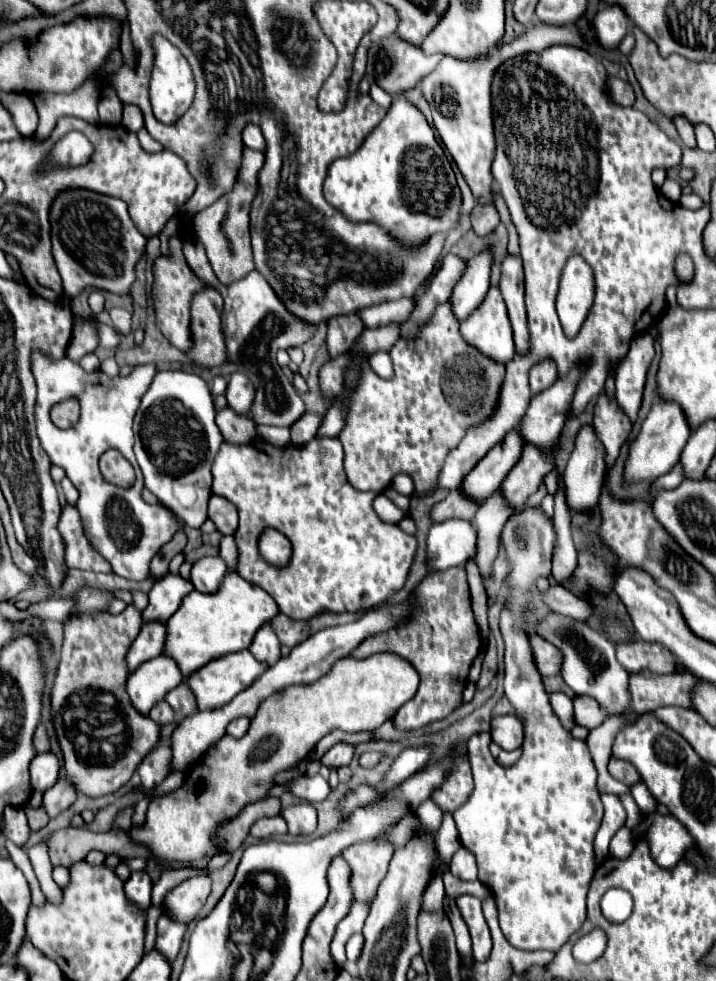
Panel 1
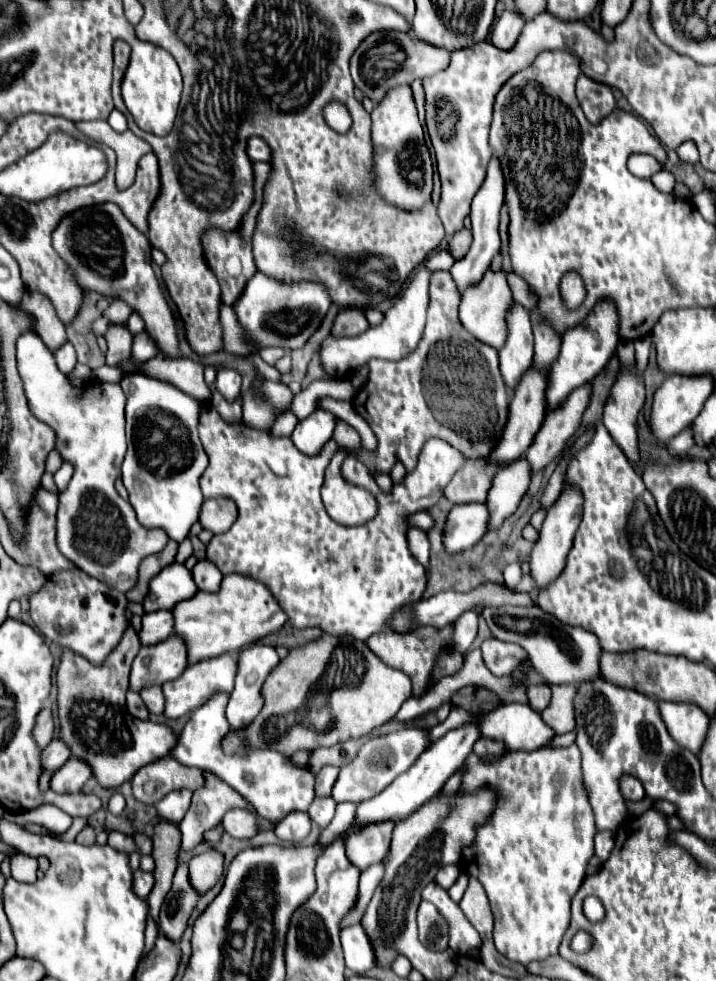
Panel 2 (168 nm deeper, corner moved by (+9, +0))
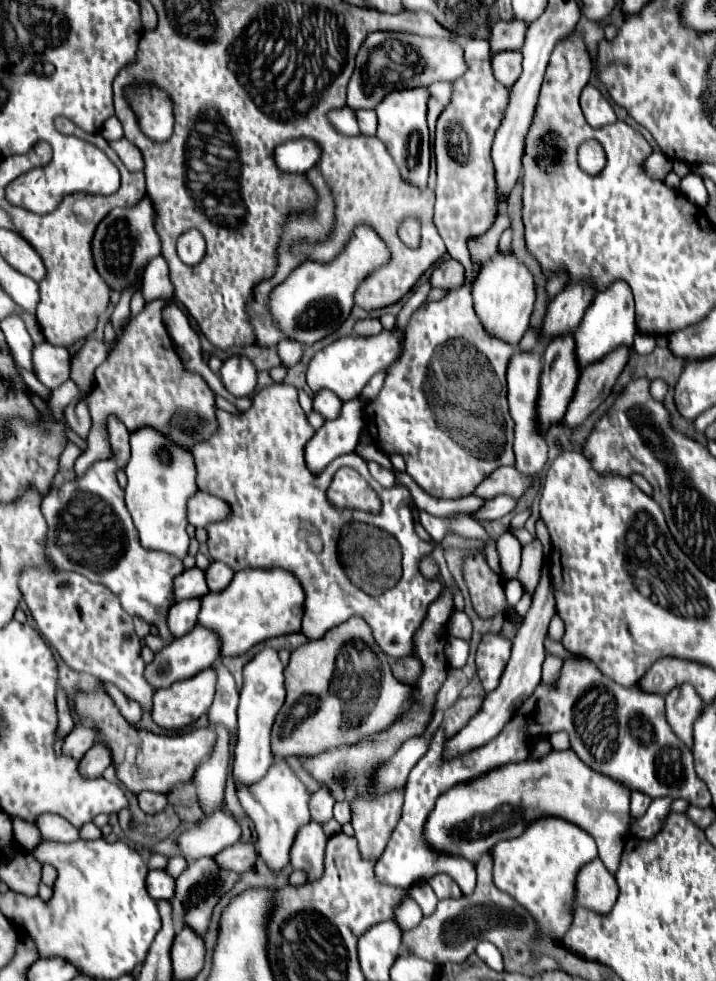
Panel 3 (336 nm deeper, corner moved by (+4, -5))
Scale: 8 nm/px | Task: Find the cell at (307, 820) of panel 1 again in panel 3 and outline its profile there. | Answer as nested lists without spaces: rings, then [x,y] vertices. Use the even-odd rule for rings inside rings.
[[[316,822],[302,826],[296,836],[296,842],[290,850],[292,866],[294,870],[302,870],[306,874],[306,882],[316,882],[318,878],[322,878],[326,840],[328,836]]]

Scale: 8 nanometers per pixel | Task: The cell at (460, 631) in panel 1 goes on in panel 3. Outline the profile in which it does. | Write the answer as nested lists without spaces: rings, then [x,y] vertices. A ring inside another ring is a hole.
[[[406,656],[406,658],[400,658],[400,660],[392,660],[392,672],[402,682],[414,682],[420,676],[422,666],[418,664],[416,658]]]

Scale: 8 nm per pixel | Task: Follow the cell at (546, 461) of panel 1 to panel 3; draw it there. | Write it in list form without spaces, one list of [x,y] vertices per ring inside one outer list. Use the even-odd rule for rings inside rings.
[[[622,346],[622,350],[614,350],[610,358],[602,358],[602,362],[592,362],[590,366],[586,366],[586,370],[582,370],[574,400],[570,402],[568,412],[564,416],[566,424],[578,426],[594,412],[594,408],[598,408],[598,404],[610,394],[610,388],[620,376],[628,358],[630,358],[630,348]]]

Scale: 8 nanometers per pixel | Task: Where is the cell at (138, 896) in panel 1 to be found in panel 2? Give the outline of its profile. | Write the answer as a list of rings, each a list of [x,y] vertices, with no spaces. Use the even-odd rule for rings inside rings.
[[[141,869],[133,873],[133,891],[137,893],[137,897],[147,899],[153,883],[155,883],[155,881],[153,881],[153,875],[151,875],[151,873],[145,873],[145,871],[141,871]]]

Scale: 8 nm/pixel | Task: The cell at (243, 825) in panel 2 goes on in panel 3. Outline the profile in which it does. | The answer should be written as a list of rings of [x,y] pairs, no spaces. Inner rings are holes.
[[[214,810],[212,814],[202,816],[196,826],[186,828],[176,838],[176,844],[182,856],[186,856],[188,860],[196,860],[202,856],[212,858],[234,842],[240,842],[240,834],[242,830],[230,814]]]

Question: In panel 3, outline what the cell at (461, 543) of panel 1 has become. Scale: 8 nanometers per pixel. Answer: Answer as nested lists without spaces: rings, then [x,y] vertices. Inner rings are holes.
[[[500,494],[500,496],[494,496],[492,500],[486,502],[486,506],[476,514],[476,520],[480,518],[480,522],[484,520],[496,520],[496,518],[502,518],[506,514],[510,514],[514,508],[516,508],[516,498],[510,498],[506,494]]]

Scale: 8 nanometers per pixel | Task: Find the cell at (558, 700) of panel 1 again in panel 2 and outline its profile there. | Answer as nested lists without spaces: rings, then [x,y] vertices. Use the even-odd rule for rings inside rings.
[[[549,685],[527,687],[527,697],[529,697],[529,705],[535,711],[543,711],[549,705],[549,701],[551,701],[551,689],[549,689]]]

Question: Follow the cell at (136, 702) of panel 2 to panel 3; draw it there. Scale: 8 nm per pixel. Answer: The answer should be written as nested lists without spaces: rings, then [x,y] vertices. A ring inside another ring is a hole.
[[[104,684],[104,688],[106,688],[106,692],[110,694],[112,702],[118,706],[120,714],[122,714],[130,724],[136,724],[136,722],[140,720],[140,716],[142,716],[142,710],[140,710],[138,702],[134,702],[134,700],[130,700],[130,698],[126,698],[126,694],[122,694],[116,686]]]

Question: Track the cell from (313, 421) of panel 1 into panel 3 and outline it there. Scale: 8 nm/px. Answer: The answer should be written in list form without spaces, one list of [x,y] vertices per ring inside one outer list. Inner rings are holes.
[[[356,398],[356,400],[350,400],[350,402],[344,404],[342,414],[340,414],[336,420],[326,422],[320,430],[316,430],[314,438],[312,438],[312,440],[308,442],[308,446],[306,446],[306,462],[308,462],[308,468],[310,468],[312,472],[320,472],[320,470],[324,470],[324,466],[328,466],[334,458],[338,458],[338,456],[342,456],[342,454],[354,452],[362,428],[364,428],[364,402],[362,402],[360,398]]]

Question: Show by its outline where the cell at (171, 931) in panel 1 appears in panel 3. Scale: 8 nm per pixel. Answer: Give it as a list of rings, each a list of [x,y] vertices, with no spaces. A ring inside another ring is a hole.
[[[198,858],[192,860],[186,868],[186,872],[176,878],[176,896],[172,900],[172,910],[176,916],[182,916],[186,920],[186,924],[194,930],[198,930],[198,934],[204,934],[208,930],[214,906],[220,902],[220,898],[230,892],[234,888],[234,884],[240,880],[240,874],[222,870],[220,866],[216,866],[214,858]]]

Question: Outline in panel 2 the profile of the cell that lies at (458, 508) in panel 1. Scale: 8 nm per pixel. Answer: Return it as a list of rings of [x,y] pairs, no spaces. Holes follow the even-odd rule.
[[[483,459],[469,461],[445,487],[445,497],[453,505],[463,503],[485,503],[487,489],[491,485],[491,479],[497,471],[497,465],[489,465]]]

